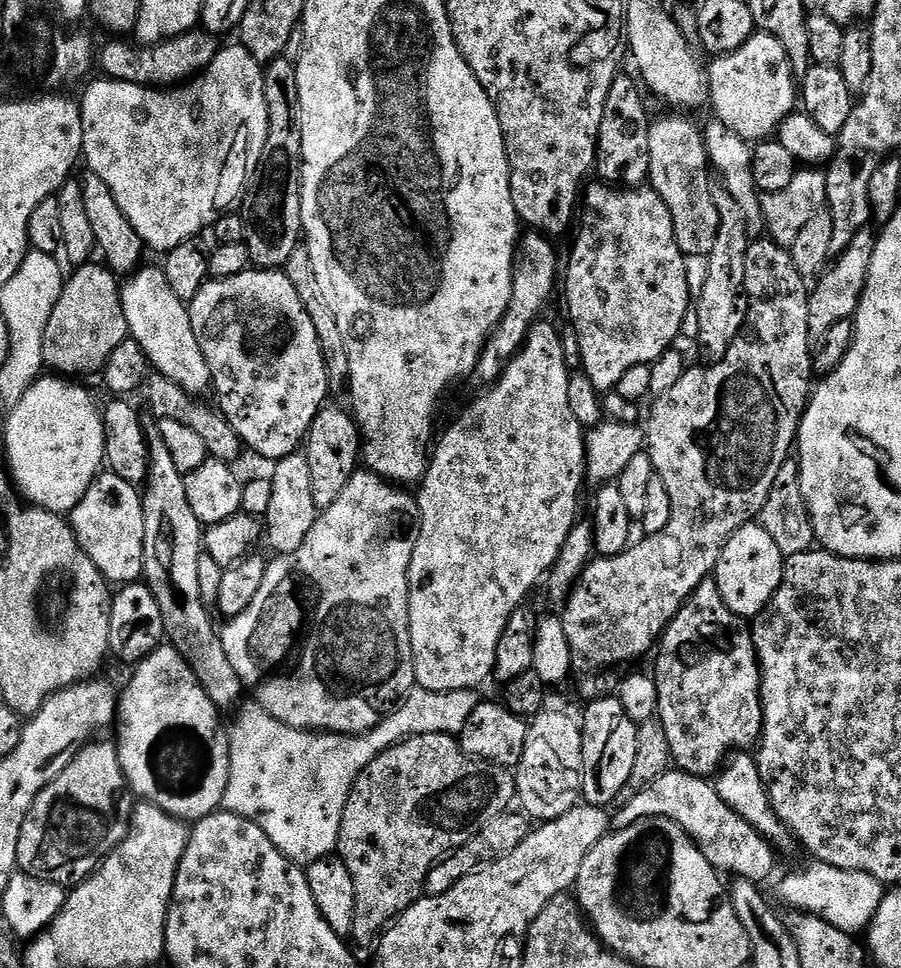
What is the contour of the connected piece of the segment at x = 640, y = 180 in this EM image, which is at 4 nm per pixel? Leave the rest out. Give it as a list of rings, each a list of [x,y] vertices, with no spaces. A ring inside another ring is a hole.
[[[618,74],[610,86],[610,94],[606,94],[606,110],[602,110],[602,126],[596,143],[596,162],[594,172],[603,183],[625,188],[639,188],[649,179],[650,170],[650,119],[648,108],[636,89],[636,84],[625,74]]]

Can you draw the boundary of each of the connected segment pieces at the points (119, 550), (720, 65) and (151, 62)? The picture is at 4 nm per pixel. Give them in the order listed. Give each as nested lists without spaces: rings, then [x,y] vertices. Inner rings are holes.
[[[101,471],[88,487],[82,502],[74,506],[70,523],[78,546],[88,555],[90,562],[100,568],[109,585],[123,586],[137,583],[144,574],[144,502],[137,485],[118,478],[118,474]]]
[[[762,31],[753,32],[751,38],[738,50],[726,52],[715,57],[712,65],[708,64],[708,99],[710,107],[716,111],[715,119],[728,127],[738,138],[747,142],[763,142],[779,129],[780,123],[787,116],[793,115],[798,108],[798,80],[792,75],[790,60],[782,42]]]
[[[193,30],[175,36],[172,40],[163,40],[160,44],[149,44],[141,46],[139,43],[131,42],[127,44],[127,39],[116,38],[113,44],[108,44],[104,49],[98,52],[98,68],[101,68],[103,75],[110,80],[121,80],[122,82],[130,82],[131,84],[142,84],[146,88],[159,88],[167,90],[173,86],[179,86],[194,76],[199,76],[204,69],[210,66],[210,62],[214,62],[218,51],[217,37],[207,30]]]

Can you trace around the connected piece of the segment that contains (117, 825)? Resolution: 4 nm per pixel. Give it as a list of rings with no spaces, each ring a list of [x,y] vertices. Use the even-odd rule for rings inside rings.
[[[89,742],[70,766],[66,766],[66,770],[62,770],[62,774],[58,774],[58,778],[51,780],[38,798],[34,798],[34,806],[30,806],[18,838],[16,867],[23,875],[61,886],[78,885],[92,875],[126,838],[128,823],[132,820],[134,796],[124,777],[115,743],[96,743]]]

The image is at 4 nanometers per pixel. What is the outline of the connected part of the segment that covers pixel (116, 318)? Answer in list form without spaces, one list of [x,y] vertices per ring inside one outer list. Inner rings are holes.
[[[89,262],[79,265],[76,273],[69,275],[64,281],[64,289],[50,314],[50,322],[46,326],[44,339],[44,363],[53,373],[64,378],[84,378],[103,373],[106,362],[122,342],[129,339],[126,314],[120,301],[121,281],[117,273],[103,263]]]

